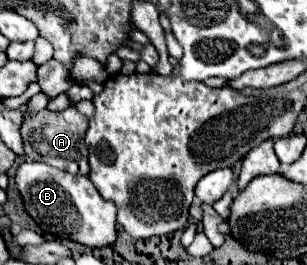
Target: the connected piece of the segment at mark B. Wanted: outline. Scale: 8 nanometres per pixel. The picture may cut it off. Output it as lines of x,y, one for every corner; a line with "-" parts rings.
22,162
16,174
16,186
24,198
26,212
34,222
56,238
80,242
90,248
104,248
116,242
116,206
106,202
88,176
74,176
42,162

